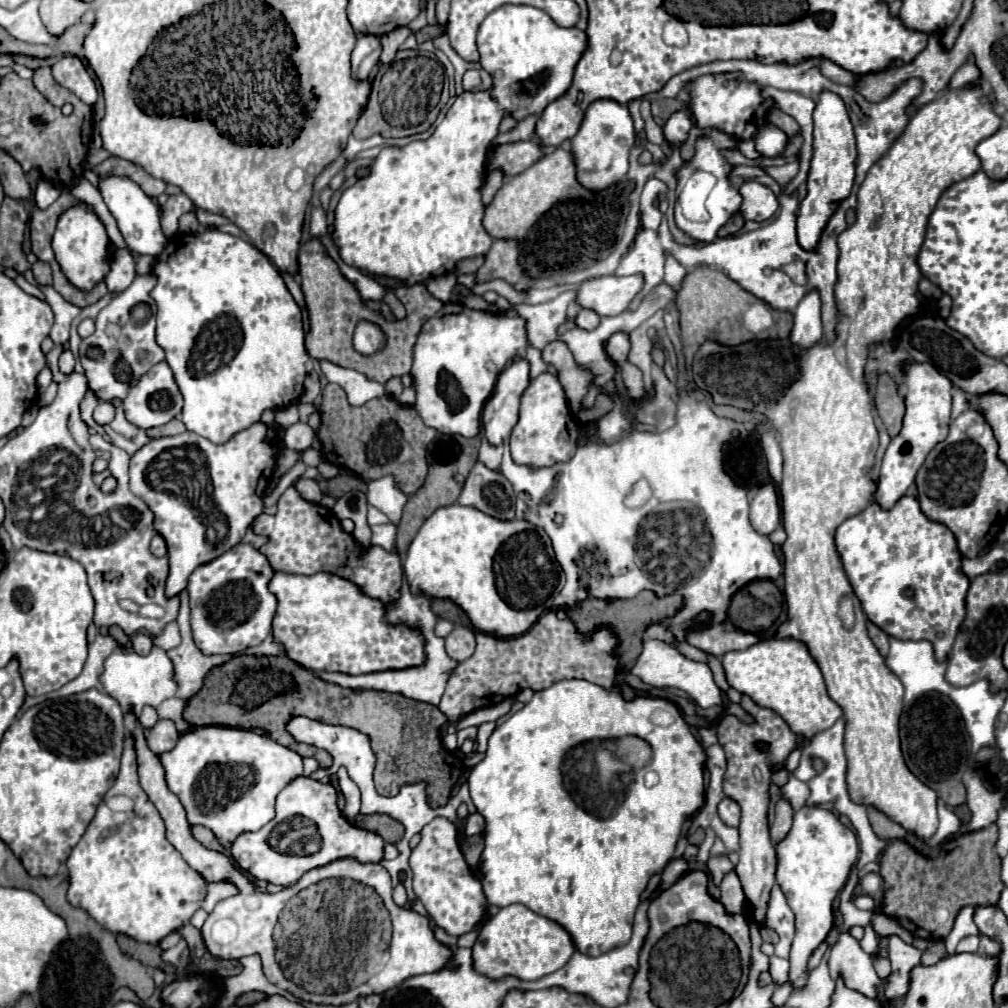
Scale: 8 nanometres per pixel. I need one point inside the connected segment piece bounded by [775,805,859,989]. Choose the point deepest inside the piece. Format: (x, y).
(813, 861)

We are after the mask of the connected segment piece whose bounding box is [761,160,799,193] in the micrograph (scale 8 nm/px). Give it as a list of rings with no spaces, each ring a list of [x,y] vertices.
[[[796,160],[795,162],[778,167],[761,167],[761,169],[781,185],[781,193],[783,193],[783,189],[787,187],[787,183],[798,173],[799,161]]]

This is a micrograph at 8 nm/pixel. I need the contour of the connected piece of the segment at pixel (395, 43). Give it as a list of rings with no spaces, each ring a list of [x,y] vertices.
[[[397,27],[393,29],[391,33],[383,35],[381,37],[381,43],[383,43],[383,53],[379,57],[379,65],[387,65],[387,61],[393,61],[395,59],[395,53],[399,49],[399,45],[411,35],[413,31],[409,27]]]

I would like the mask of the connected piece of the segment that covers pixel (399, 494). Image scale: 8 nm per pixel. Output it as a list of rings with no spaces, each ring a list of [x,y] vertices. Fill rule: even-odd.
[[[389,475],[367,483],[367,497],[369,497],[369,505],[383,511],[389,517],[389,521],[395,525],[399,523],[401,511],[409,499],[407,493],[403,493],[395,483],[395,479]]]

